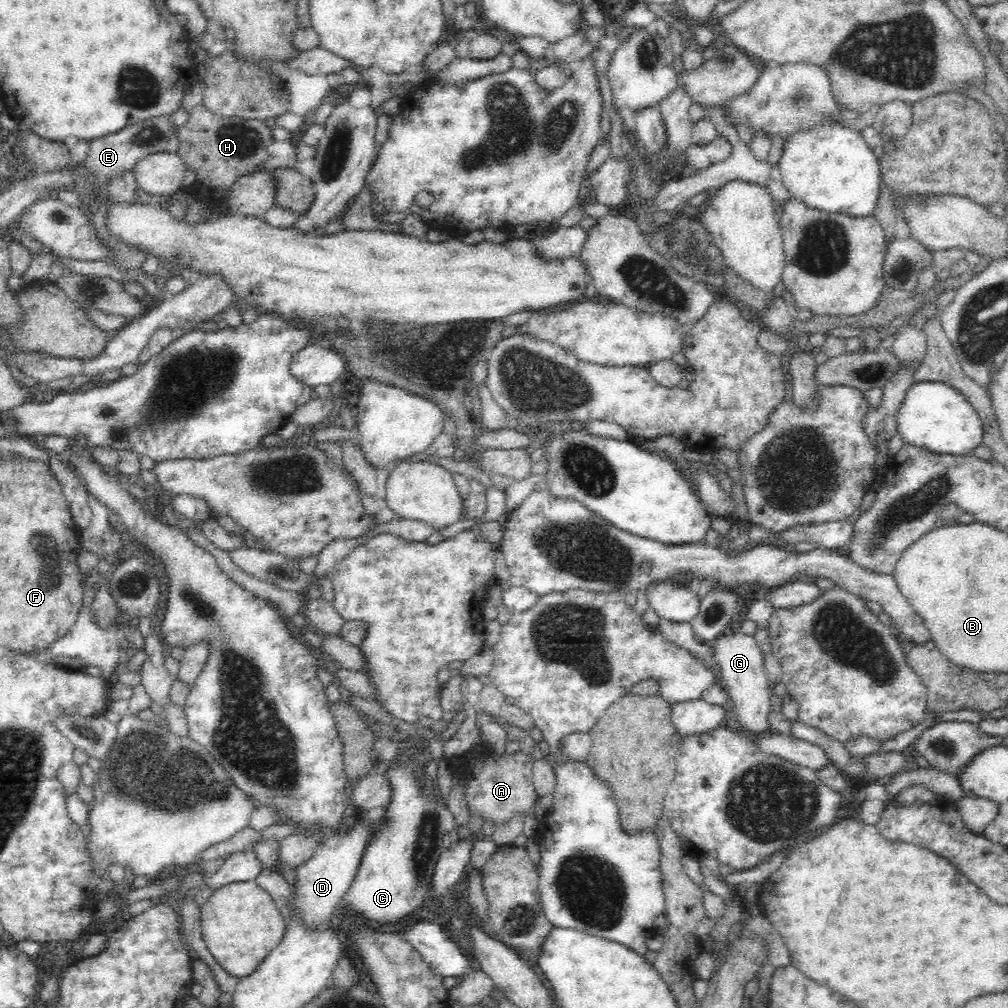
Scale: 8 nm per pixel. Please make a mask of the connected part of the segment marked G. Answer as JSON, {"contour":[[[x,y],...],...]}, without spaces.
{"contour":[[[742,631],[722,634],[714,643],[714,660],[718,666],[718,680],[726,686],[731,704],[736,712],[739,730],[750,732],[751,736],[762,736],[770,732],[770,712],[772,711],[772,686],[763,665],[764,654],[754,636]]]}

